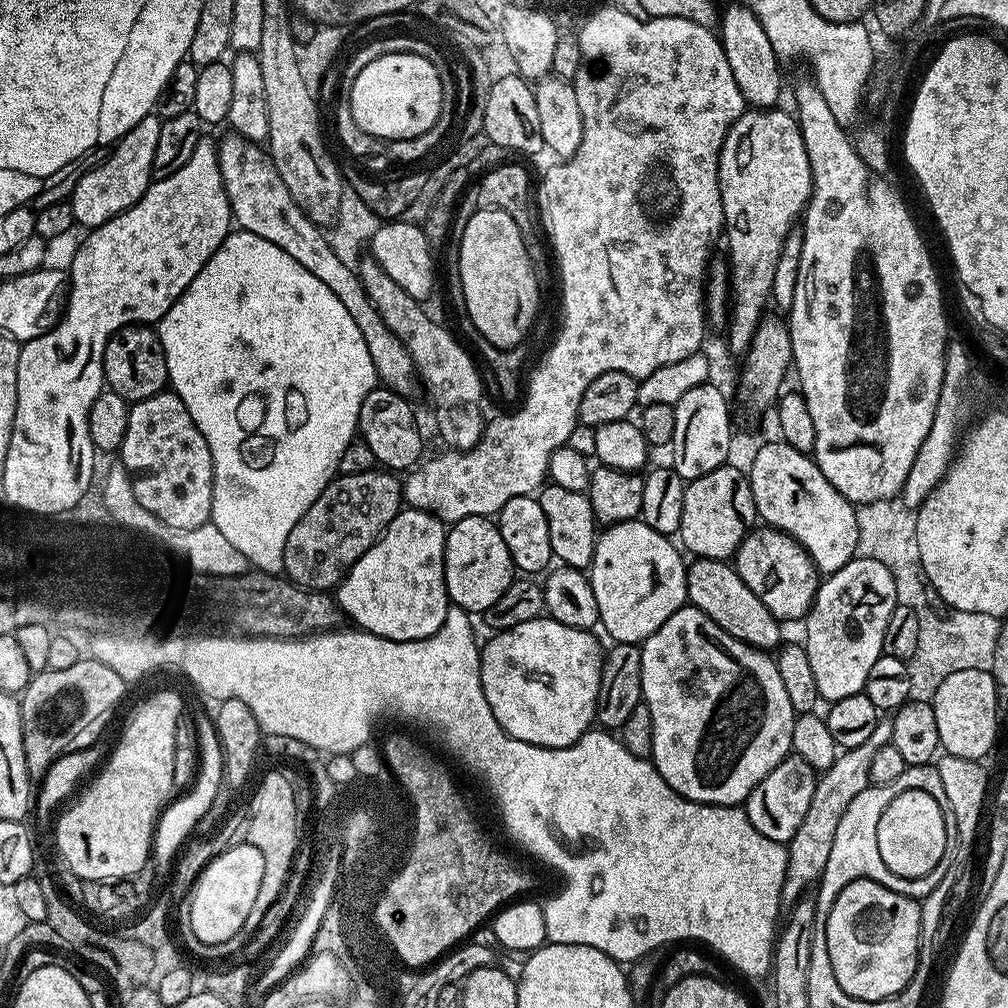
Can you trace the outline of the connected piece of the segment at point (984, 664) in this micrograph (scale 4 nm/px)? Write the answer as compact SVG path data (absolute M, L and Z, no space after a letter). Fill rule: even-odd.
M929 611L921 617L918 626L918 646L906 662L910 674L910 697L913 700L931 701L932 695L958 670L991 672L994 666L994 646L998 643L1001 617L977 612L949 611L939 622L936 613Z

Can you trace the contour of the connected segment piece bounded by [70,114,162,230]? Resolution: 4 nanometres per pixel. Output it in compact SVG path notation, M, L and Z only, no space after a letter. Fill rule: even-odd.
M156 114L142 117L126 135L116 141L112 152L97 168L85 171L71 189L70 203L72 205L72 219L77 225L91 230L102 226L118 213L125 212L130 206L142 198L154 177L152 163L154 149L158 146L158 130L162 120Z

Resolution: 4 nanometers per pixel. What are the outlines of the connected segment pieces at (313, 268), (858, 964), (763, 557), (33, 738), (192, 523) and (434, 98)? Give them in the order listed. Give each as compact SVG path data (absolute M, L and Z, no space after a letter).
M228 134L222 142L219 141L217 152L219 172L230 202L233 221L243 231L256 234L286 250L290 258L294 258L300 266L325 283L349 311L350 318L357 323L383 387L408 394L412 388L412 380L414 381L414 369L406 346L402 346L400 339L384 325L382 318L374 310L357 271L341 262L321 227L311 221L290 196L290 191L282 182L268 152L257 143L235 134Z
M852 878L840 893L834 898L834 906L822 920L822 939L826 942L826 950L830 950L830 966L834 966L834 978L838 978L838 986L850 994L850 998L855 1000L865 1000L866 1002L878 1002L879 1000L891 1000L912 981L915 974L916 963L919 961L919 948L922 945L920 940L920 904L913 897L903 896L878 882L867 878Z
M757 527L738 546L734 567L742 582L762 598L762 606L773 612L777 620L807 617L812 599L816 597L818 573L808 551L795 538L777 528Z
M81 658L66 670L45 670L33 675L19 697L21 708L21 729L24 732L22 748L25 750L26 766L31 779L42 781L50 766L60 754L65 753L78 735L86 731L95 720L100 719L110 708L124 696L126 681L114 674L110 666L94 658Z
M165 390L129 407L126 434L118 449L123 471L132 482L134 498L161 525L177 533L201 528L212 518L214 465L202 430L194 426L186 402Z
M392 53L370 62L356 78L350 81L352 93L346 98L346 104L352 108L355 122L369 135L381 141L410 139L434 128L442 108L443 86L439 70L414 53Z

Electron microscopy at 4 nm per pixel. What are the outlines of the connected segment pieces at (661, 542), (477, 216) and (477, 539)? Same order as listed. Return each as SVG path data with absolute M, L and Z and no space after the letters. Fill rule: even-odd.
M640 518L609 524L597 535L590 579L600 611L599 623L602 628L604 624L615 643L640 644L670 614L685 607L688 569L686 560L680 557L681 549L671 542L667 535L644 524Z
M477 207L475 211L465 222L464 233L460 236L458 291L472 328L480 332L493 349L512 348L523 342L540 308L537 269L526 254L522 234L510 214L497 208Z
M471 516L462 518L447 529L444 538L444 577L448 587L449 601L455 607L464 609L469 614L481 614L488 607L494 606L507 592L514 581L514 565L510 558L510 550L506 550L506 542L502 542L499 527L487 516Z

